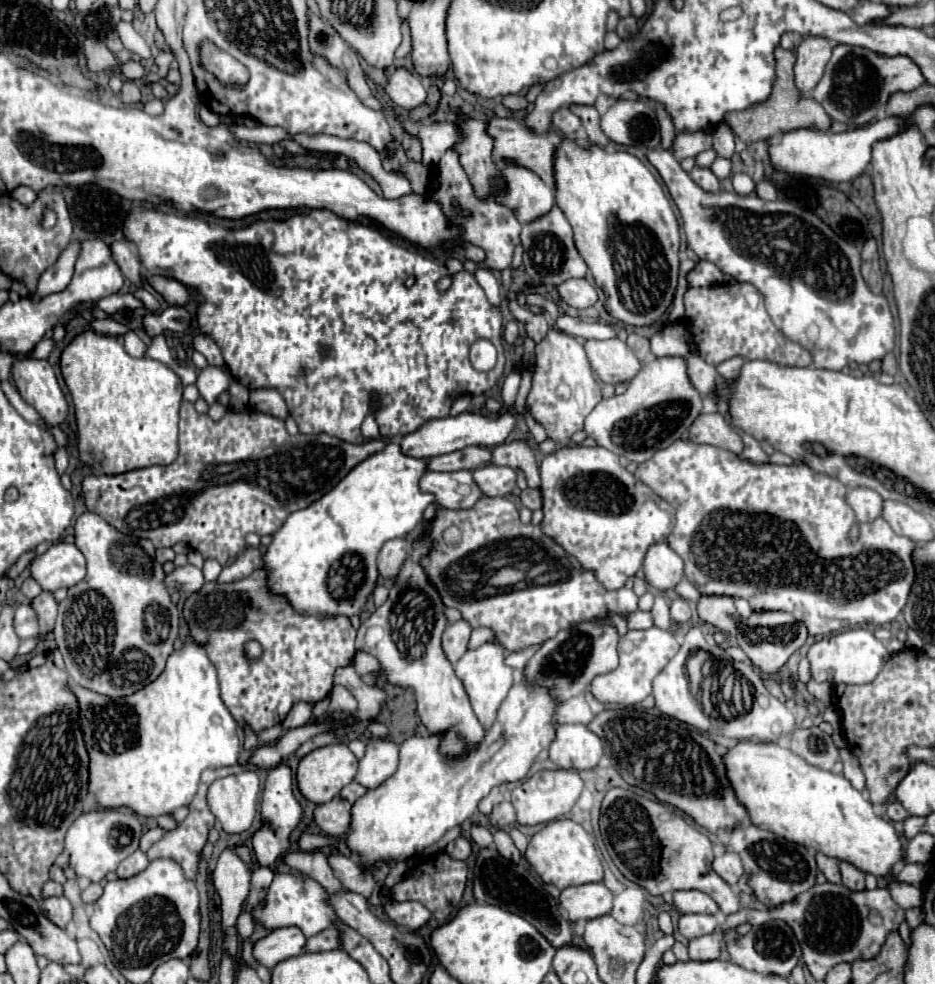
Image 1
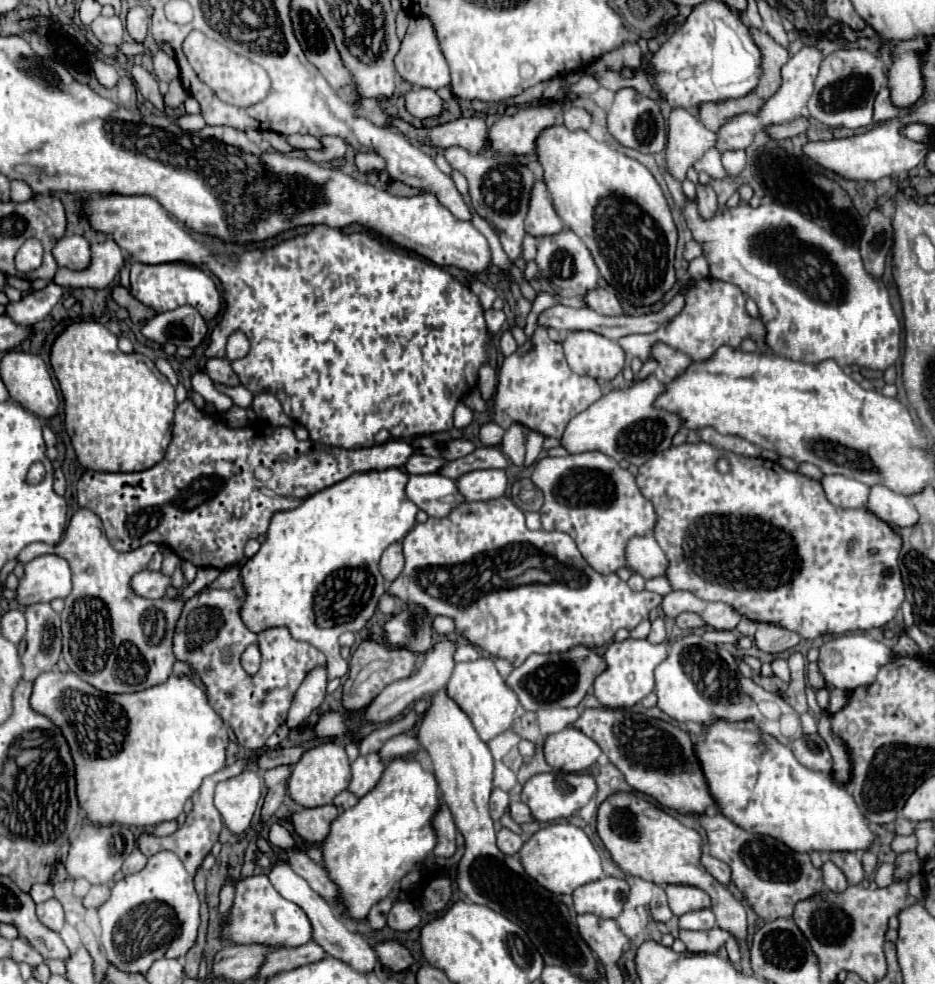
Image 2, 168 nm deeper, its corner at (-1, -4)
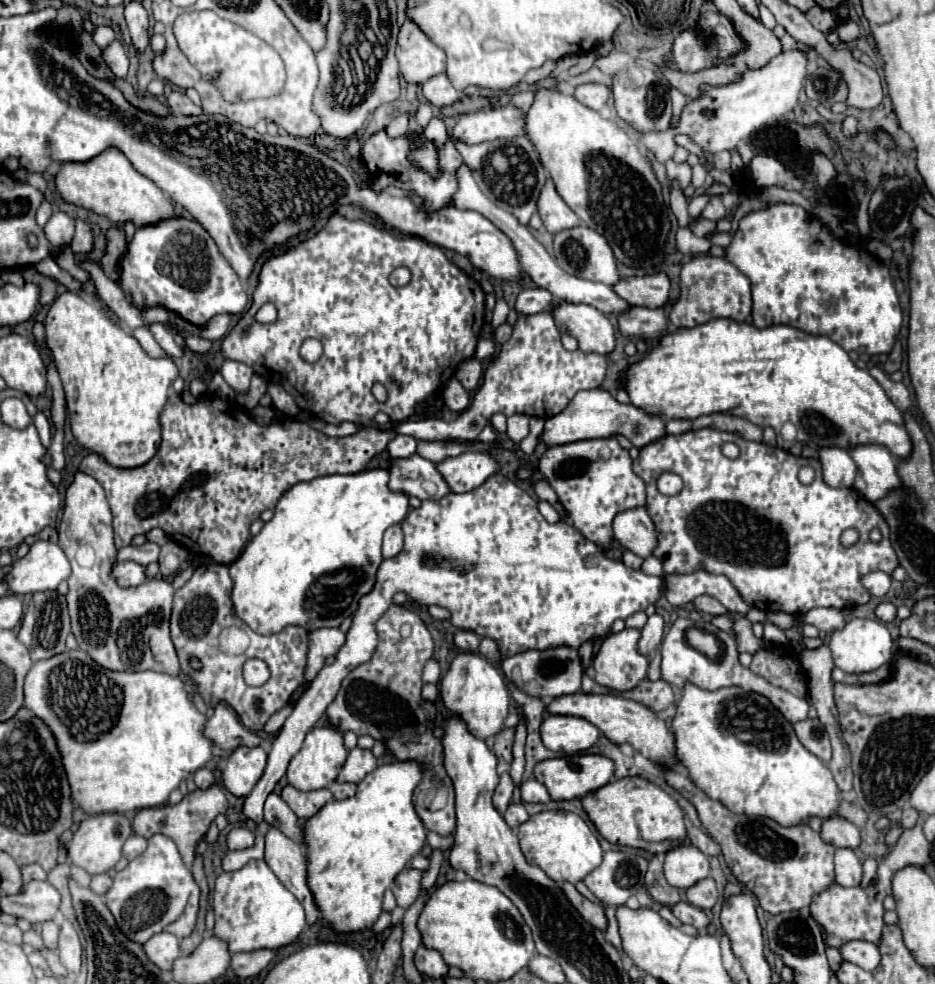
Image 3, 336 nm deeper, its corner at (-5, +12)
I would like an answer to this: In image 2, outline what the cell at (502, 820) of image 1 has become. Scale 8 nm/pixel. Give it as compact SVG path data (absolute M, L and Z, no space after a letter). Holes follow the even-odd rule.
M512 802L510 804L510 816L516 824L524 824L524 822L530 822L532 816L530 816L530 810L526 808L526 804L522 802Z

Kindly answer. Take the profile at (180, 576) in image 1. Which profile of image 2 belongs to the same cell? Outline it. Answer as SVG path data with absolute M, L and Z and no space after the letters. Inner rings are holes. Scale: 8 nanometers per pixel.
M152 570L140 572L132 580L132 588L140 596L146 596L146 598L164 598L168 586L172 586L172 578L162 572L152 572Z

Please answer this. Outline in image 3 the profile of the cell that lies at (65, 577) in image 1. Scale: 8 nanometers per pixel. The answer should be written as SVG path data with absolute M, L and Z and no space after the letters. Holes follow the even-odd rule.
M38 540L30 546L24 558L18 558L2 576L10 592L18 596L56 590L56 586L70 576L70 562L58 544Z

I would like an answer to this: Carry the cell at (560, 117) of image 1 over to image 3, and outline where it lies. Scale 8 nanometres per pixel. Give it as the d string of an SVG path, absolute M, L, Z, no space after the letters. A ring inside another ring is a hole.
M590 82L590 84L580 84L574 92L576 100L580 100L582 104L586 104L588 108L594 108L594 110L602 110L608 102L608 96L610 96L610 88L604 86L604 84L596 84L596 82Z

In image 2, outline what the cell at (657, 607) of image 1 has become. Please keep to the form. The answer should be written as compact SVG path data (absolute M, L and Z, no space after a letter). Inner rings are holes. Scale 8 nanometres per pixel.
M658 616L654 622L652 622L652 630L648 634L648 640L650 642L666 642L666 626L664 626L664 620Z

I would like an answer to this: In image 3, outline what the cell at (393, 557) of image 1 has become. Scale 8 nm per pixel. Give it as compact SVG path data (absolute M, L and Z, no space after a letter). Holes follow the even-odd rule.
M396 524L396 526L390 526L390 528L384 532L384 546L382 546L384 558L396 556L396 554L402 550L402 544L404 544L402 528L400 528L398 524Z

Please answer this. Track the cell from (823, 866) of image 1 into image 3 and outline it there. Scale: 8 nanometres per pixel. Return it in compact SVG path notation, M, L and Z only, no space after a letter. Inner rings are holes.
M836 848L836 882L840 886L858 886L862 880L862 862L852 848Z

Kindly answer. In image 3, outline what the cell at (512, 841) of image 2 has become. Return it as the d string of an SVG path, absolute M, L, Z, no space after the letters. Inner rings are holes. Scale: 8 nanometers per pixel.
M518 802L518 804L510 804L508 806L508 810L504 812L504 820L506 820L506 824L512 828L512 830L516 830L522 822L526 822L528 820L528 812L526 812L526 808L522 806L522 802Z

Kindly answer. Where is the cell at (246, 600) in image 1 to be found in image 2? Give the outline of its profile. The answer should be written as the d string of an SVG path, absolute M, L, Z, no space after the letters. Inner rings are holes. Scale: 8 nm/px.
M234 584L230 590L204 588L194 598L186 600L182 616L176 624L174 654L178 660L188 662L196 670L196 674L200 676L200 680L204 682L204 686L208 690L208 696L210 696L210 702L214 704L214 710L224 718L224 722L228 722L232 726L238 744L248 748L248 750L260 750L266 744L268 736L280 724L284 724L290 702L292 702L296 690L300 688L300 684L304 682L304 678L308 676L308 672L318 668L318 666L326 666L326 656L318 648L314 648L312 644L294 640L290 630L284 626L268 628L268 630L262 630L260 634L252 632L240 618L240 610L244 606L244 600L246 600L246 590L240 584ZM248 644L258 644L260 652L262 652L260 672L256 672L254 676L248 676L240 666L240 654L244 652L244 648Z

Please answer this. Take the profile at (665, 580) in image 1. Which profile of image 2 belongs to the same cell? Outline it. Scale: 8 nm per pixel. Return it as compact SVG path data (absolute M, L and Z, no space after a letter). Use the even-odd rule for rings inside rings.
M646 534L642 538L636 536L634 540L630 540L626 554L630 570L642 574L646 580L666 576L670 562L652 534Z

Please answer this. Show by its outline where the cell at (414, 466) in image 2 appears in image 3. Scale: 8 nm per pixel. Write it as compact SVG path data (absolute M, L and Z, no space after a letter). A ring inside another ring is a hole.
M394 436L388 442L386 452L392 458L408 458L408 456L412 456L416 452L416 440L412 436Z

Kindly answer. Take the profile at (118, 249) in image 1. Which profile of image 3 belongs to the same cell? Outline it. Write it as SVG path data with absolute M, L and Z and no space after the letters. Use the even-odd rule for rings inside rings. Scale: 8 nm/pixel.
M76 218L74 222L76 222L76 244L74 244L74 238L72 238L70 246L72 246L72 250L76 254L86 254L86 252L92 250L92 232L90 232L90 226L84 220L80 220L80 218Z

